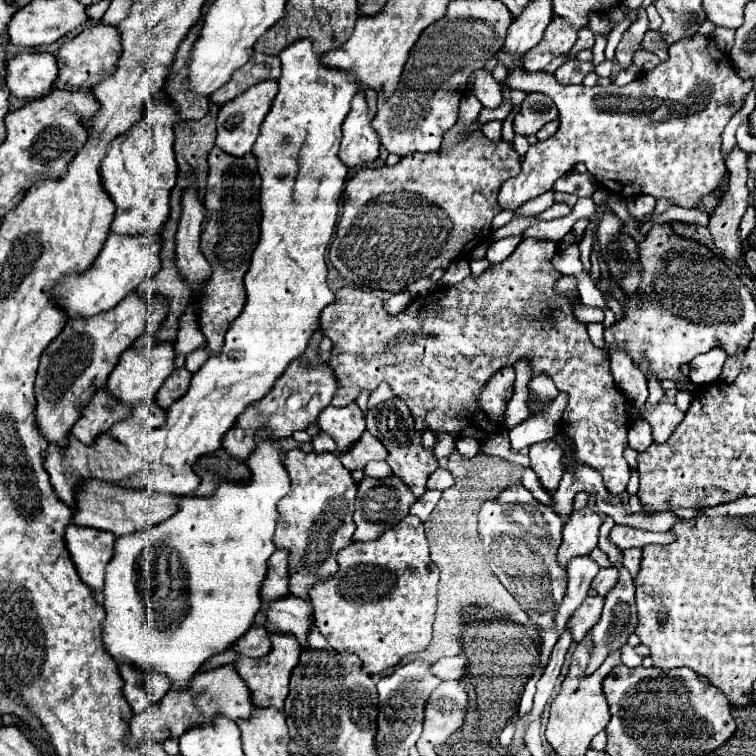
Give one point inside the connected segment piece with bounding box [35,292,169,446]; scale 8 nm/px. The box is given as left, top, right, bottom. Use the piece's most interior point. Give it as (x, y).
(80, 359)

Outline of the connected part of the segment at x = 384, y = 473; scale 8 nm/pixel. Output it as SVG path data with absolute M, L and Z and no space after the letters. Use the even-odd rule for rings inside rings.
M369 462L365 468L363 468L365 476L371 476L371 478L387 478L391 474L391 468L387 462Z

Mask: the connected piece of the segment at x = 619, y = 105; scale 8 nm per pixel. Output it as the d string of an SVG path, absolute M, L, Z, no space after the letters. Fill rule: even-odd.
M697 34L689 40L679 40L669 46L669 58L659 66L643 72L627 86L561 86L549 72L527 72L523 66L515 66L507 72L505 82L523 92L541 92L553 98L559 108L559 130L543 140L533 144L525 158L523 170L517 178L507 180L499 192L499 204L505 210L517 210L531 198L547 192L555 180L573 170L575 164L583 162L587 170L595 176L597 182L603 182L603 188L629 198L633 194L651 194L655 198L671 198L677 206L693 208L701 202L703 196L713 192L724 177L727 168L723 168L721 158L721 132L735 112L741 110L747 94L753 88L753 80L743 80L733 70L729 56L723 52L717 42L709 36Z

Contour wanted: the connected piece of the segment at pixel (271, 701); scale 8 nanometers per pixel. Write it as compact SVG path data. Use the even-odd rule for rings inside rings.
M273 632L269 636L271 636L271 652L267 652L265 658L253 660L249 656L247 658L245 656L239 656L237 662L235 662L235 668L237 668L237 674L241 676L241 680L245 680L245 684L249 686L255 706L261 706L261 708L275 706L275 708L281 710L283 708L283 702L287 698L287 690L289 690L289 676L291 676L293 666L299 660L301 646L297 644L297 638L295 636L289 636L289 634Z

